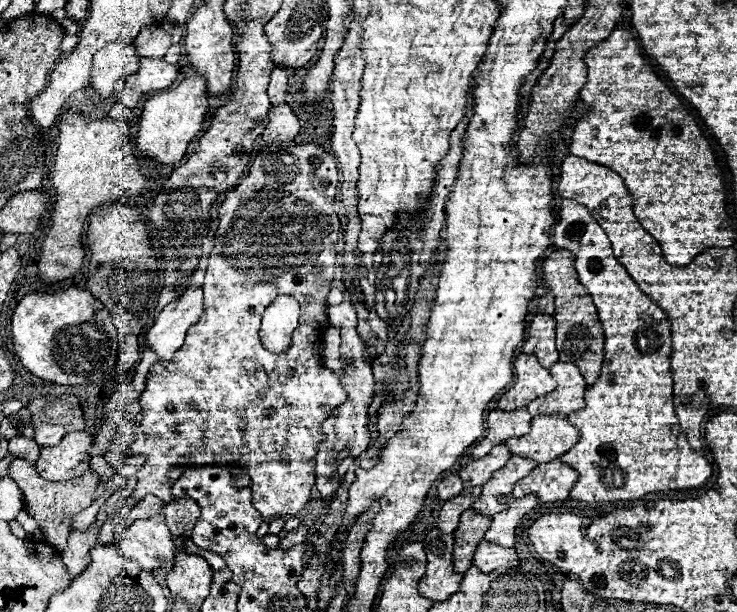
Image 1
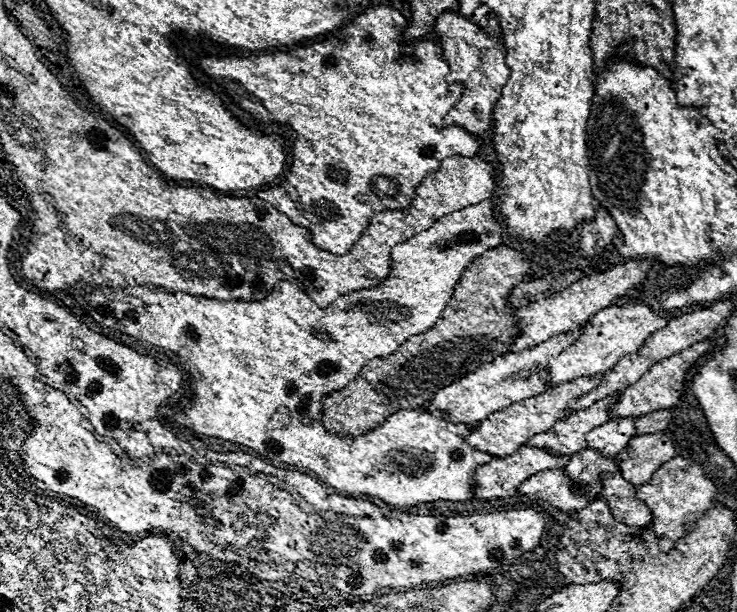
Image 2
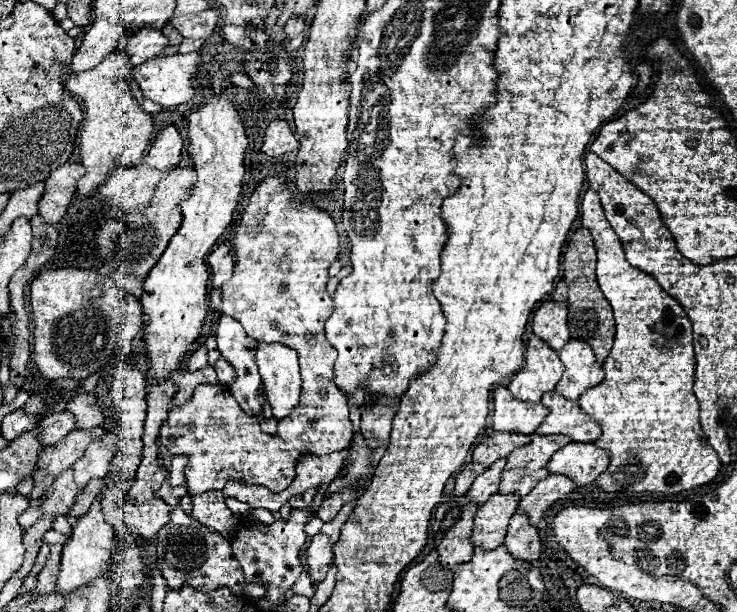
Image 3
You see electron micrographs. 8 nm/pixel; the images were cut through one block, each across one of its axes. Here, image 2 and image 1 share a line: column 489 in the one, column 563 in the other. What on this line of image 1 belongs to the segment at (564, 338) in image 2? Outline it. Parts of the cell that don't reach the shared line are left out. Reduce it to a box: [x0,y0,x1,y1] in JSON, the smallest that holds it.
[526,362,586,416]

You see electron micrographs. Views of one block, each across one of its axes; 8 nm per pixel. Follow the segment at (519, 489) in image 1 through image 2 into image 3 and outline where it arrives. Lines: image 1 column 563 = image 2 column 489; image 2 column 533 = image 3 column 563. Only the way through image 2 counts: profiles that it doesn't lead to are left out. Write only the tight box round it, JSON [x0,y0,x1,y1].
[546,442,610,486]

